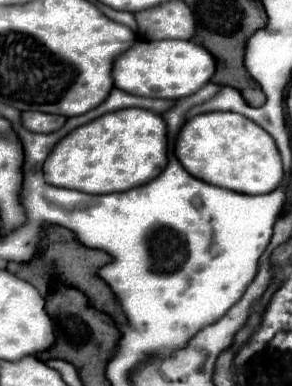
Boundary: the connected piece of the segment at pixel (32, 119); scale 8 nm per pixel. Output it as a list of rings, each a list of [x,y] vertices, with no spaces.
[[[22,113],[22,125],[34,133],[52,133],[64,125],[66,117],[50,115],[50,113]]]

